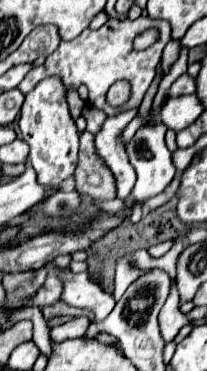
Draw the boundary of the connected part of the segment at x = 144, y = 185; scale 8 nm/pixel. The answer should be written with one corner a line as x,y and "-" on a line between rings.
159,122
155,126
147,124
147,126
139,128
127,144
129,162
137,172
137,182
133,186
133,198
137,198
139,202
145,202
147,198
151,198
155,194
161,194
175,176
175,166
173,166
173,160
171,160
171,152
165,146
165,130
167,130
167,126
163,122

